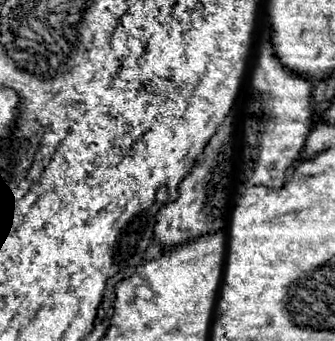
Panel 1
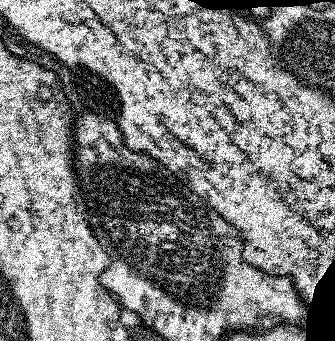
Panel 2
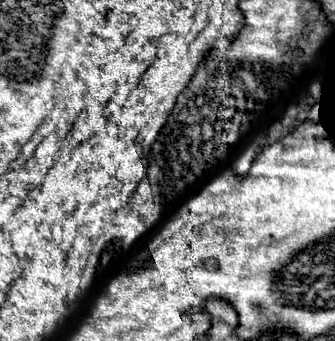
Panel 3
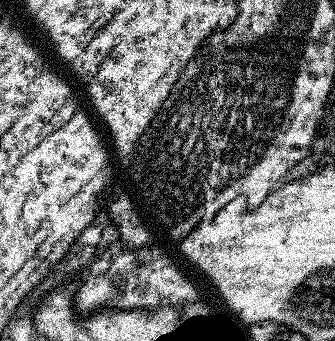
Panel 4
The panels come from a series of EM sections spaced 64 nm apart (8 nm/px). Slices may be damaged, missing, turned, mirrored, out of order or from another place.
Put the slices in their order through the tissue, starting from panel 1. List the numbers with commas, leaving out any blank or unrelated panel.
1, 2, 3, 4

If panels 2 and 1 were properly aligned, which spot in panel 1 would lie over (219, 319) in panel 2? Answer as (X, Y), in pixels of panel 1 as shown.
(283, 67)

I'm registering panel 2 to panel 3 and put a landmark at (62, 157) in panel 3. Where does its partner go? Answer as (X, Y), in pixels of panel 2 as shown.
(205, 68)

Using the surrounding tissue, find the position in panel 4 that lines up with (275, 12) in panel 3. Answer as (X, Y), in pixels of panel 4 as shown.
(272, 9)

